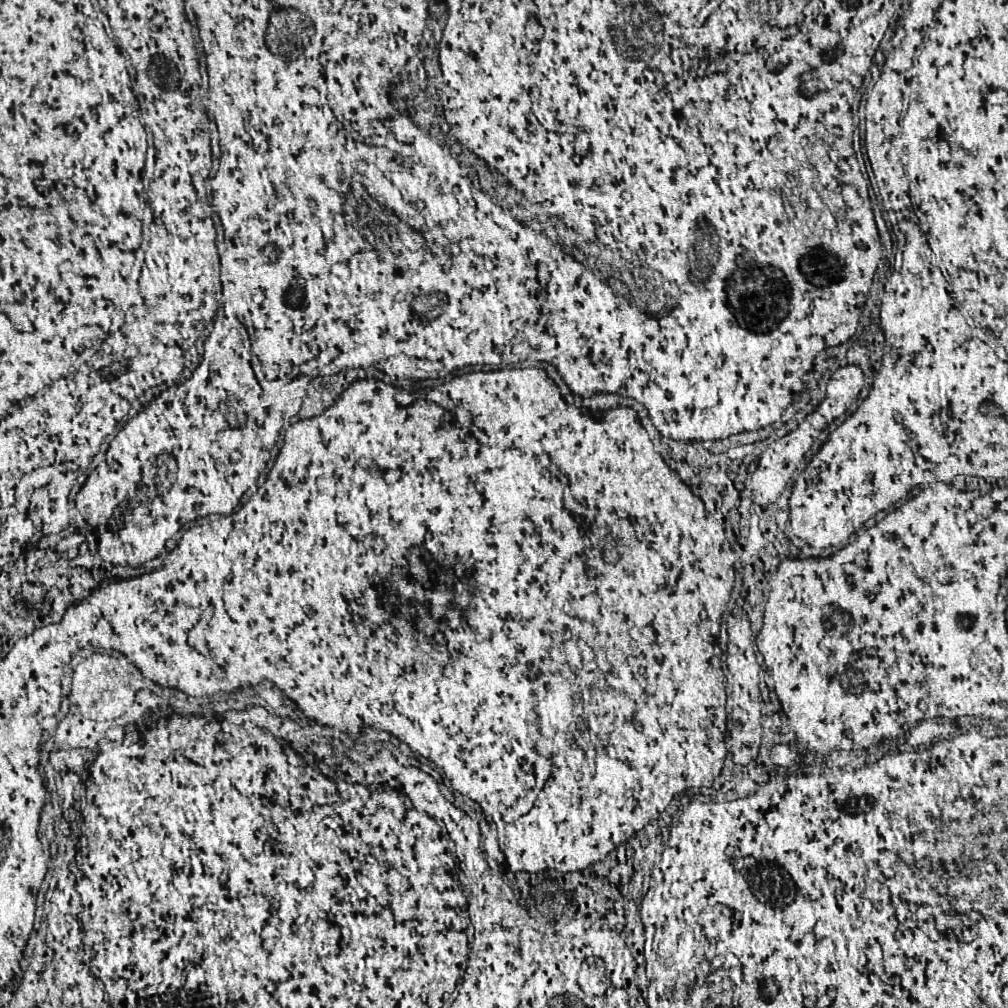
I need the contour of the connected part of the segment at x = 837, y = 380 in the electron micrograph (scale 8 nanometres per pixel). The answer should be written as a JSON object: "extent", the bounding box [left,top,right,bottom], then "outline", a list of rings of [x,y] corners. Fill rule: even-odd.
{"extent":[819,366,865,422],"outline":[[[859,366],[839,368],[827,386],[827,398],[819,406],[819,414],[827,422],[843,416],[859,398],[864,386],[865,376]]]}

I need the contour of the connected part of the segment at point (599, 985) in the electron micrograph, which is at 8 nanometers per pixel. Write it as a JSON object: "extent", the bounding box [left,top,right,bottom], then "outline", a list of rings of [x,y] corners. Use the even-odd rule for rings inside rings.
{"extent":[579,958,611,996],"outline":[[[595,958],[593,962],[583,962],[579,968],[579,982],[581,990],[589,996],[603,996],[607,986],[611,984],[609,974],[605,970],[605,962]]]}

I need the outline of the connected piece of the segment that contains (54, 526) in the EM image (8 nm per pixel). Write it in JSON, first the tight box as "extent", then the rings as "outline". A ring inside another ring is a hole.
{"extent":[29,474,75,534],"outline":[[[55,474],[49,486],[31,492],[29,514],[37,512],[45,534],[61,534],[69,528],[69,490],[73,480],[75,476]]]}

